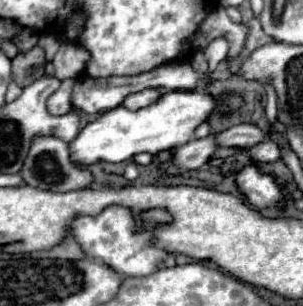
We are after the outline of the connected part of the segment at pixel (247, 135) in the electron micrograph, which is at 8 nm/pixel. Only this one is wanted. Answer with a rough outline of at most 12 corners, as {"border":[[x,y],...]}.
{"border":[[253,124],[231,126],[215,136],[219,148],[249,148],[267,138]]}

